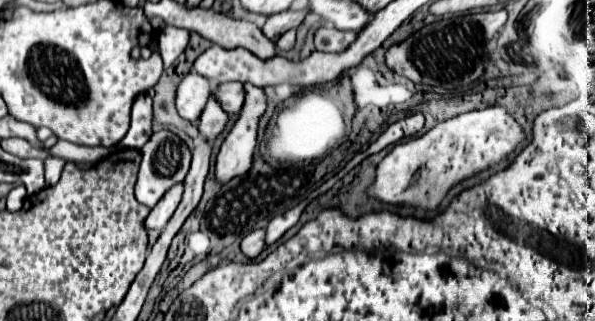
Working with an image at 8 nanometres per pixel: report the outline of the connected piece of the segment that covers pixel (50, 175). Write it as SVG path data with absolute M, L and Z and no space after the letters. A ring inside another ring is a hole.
M49 157L43 163L45 163L45 179L47 179L47 185L55 185L59 181L59 177L61 177L65 159L61 159L61 157Z

